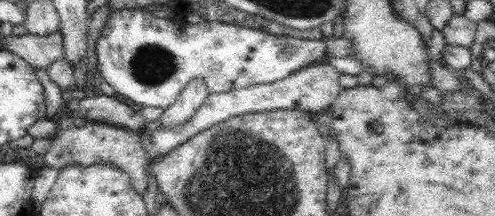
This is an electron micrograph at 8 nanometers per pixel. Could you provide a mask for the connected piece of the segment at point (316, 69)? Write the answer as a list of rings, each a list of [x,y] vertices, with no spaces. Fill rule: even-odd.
[[[311,64],[308,67],[291,73],[283,80],[277,80],[273,84],[258,84],[247,88],[231,89],[219,94],[210,94],[203,101],[201,108],[193,115],[193,118],[176,129],[152,127],[150,130],[151,144],[155,155],[163,155],[175,146],[183,144],[193,135],[202,130],[211,128],[214,124],[223,122],[233,116],[241,116],[247,113],[267,112],[271,110],[299,109],[305,112],[317,112],[327,108],[339,94],[341,72],[330,64]]]

